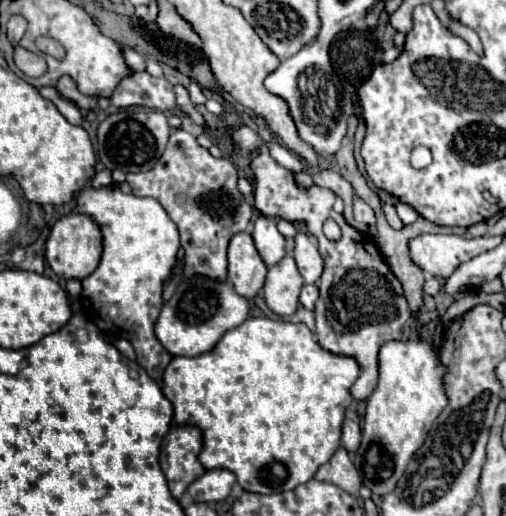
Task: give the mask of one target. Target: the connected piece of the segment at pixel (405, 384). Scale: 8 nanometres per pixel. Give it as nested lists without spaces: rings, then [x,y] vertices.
[[[431,339],[389,341],[379,351],[379,383],[367,399],[363,441],[355,455],[355,467],[373,493],[393,491],[413,453],[423,445],[433,421],[447,405],[447,367],[439,359],[439,349]]]

